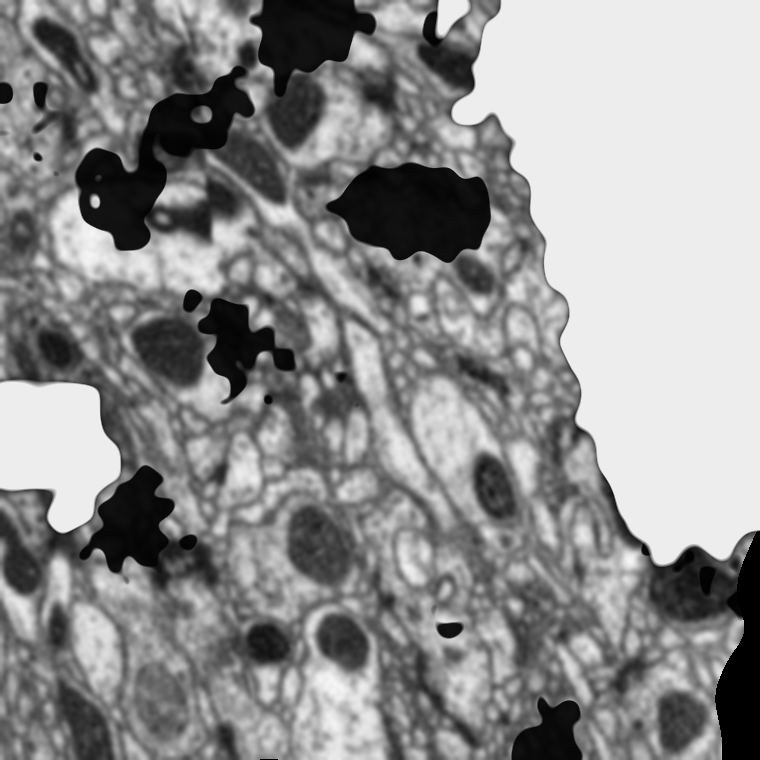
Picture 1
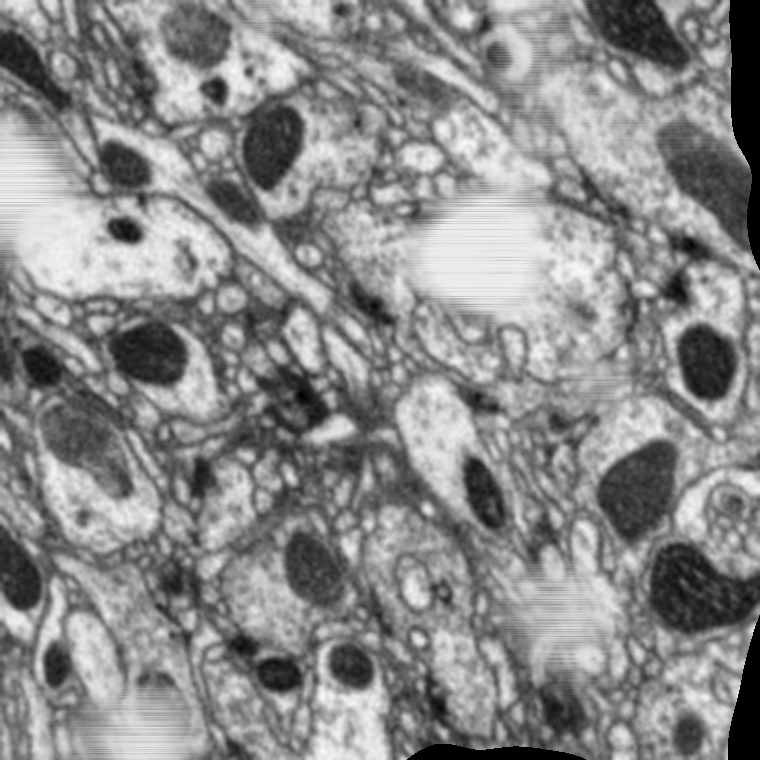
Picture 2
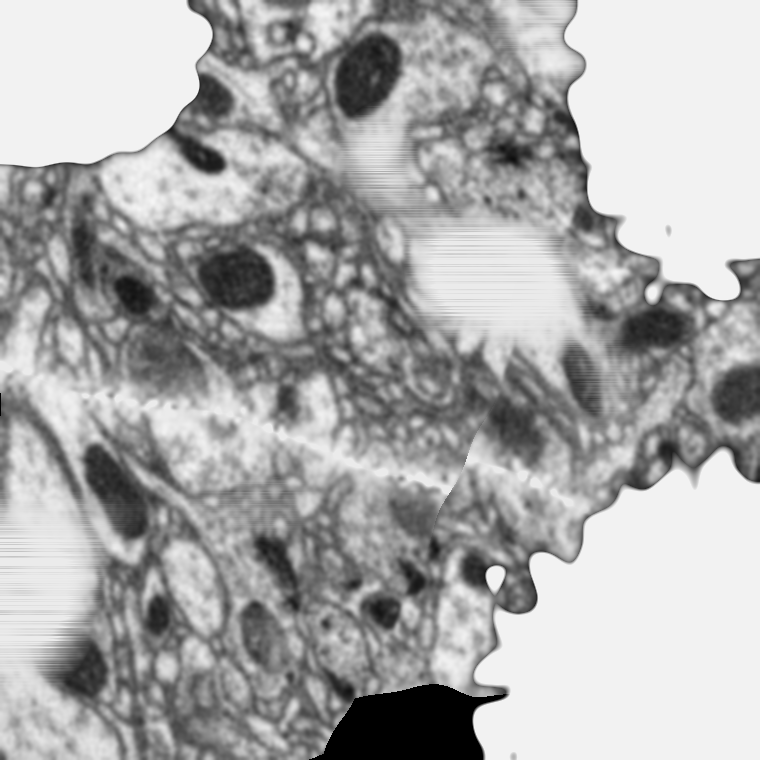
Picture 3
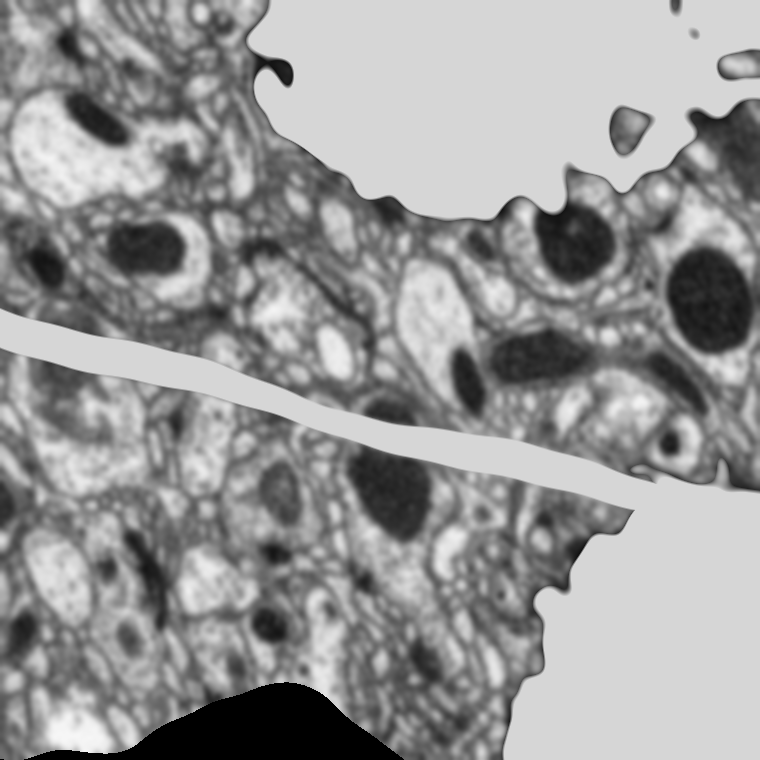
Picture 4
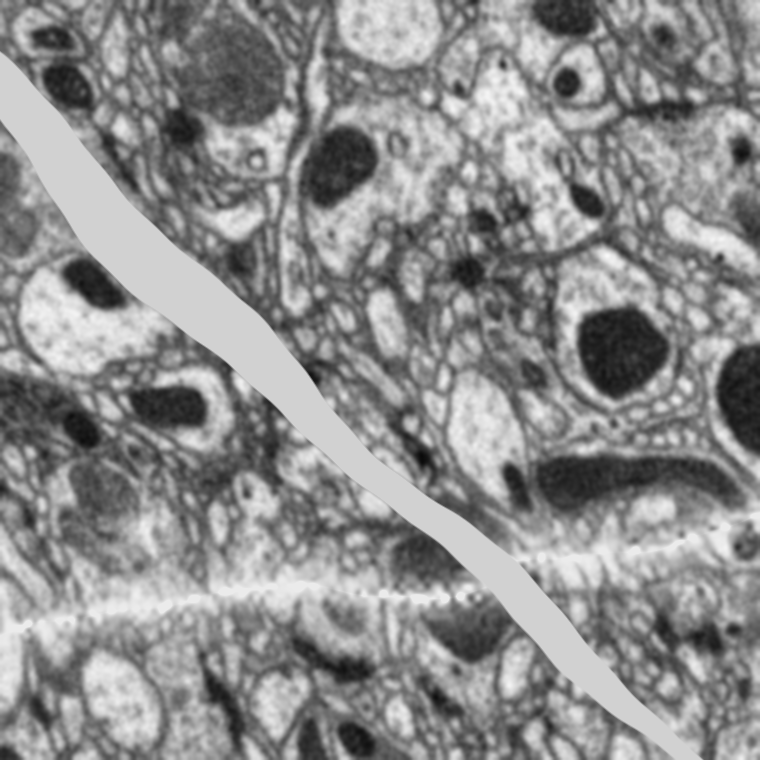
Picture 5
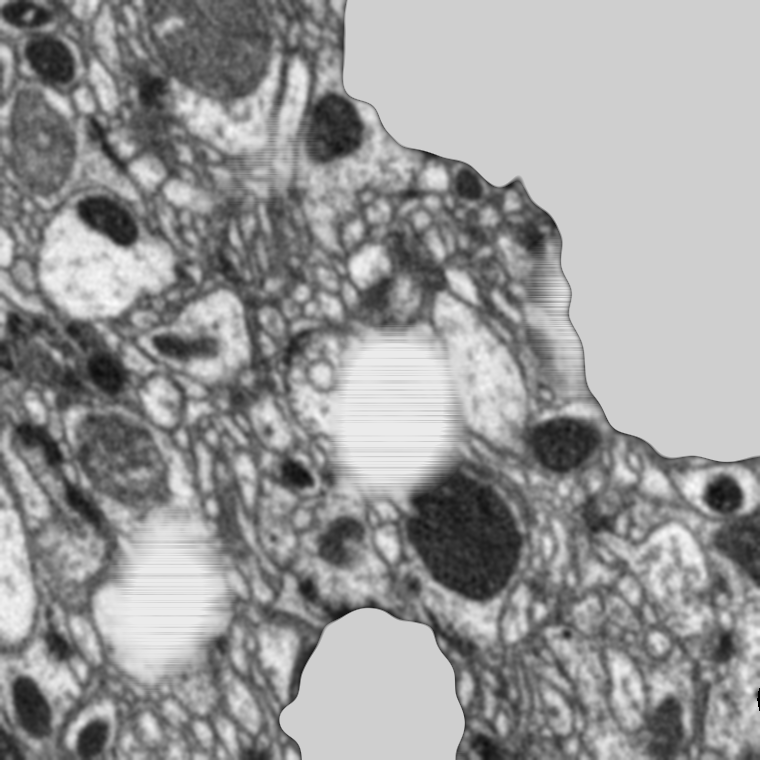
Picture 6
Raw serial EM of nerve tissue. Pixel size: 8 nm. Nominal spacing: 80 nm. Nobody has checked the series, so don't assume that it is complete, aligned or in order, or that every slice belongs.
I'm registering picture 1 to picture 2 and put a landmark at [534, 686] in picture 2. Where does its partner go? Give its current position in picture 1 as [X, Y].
[528, 669]

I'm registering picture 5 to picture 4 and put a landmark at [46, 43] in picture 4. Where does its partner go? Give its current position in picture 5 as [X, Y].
[54, 215]

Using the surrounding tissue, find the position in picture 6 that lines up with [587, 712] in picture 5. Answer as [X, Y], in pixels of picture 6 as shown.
[590, 653]

